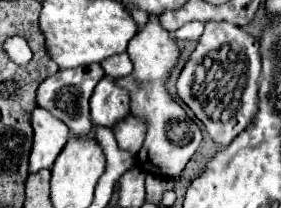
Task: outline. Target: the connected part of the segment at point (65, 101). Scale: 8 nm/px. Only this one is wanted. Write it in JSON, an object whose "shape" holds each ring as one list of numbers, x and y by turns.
{"shape":[[90,64,90,66,80,66,80,68,60,68,54,76,48,76,40,88,38,88,38,96,36,102,40,108,50,110,56,118,60,118,74,136,88,136,90,134,90,96,94,86,100,82,100,78,104,76,102,66,98,64]]}

